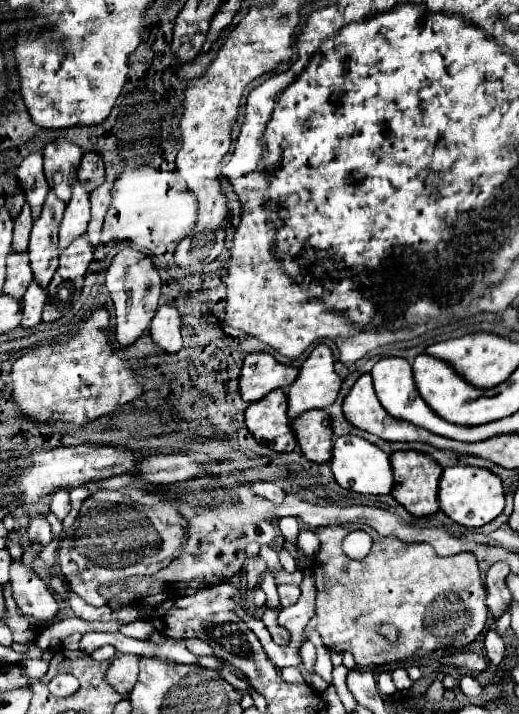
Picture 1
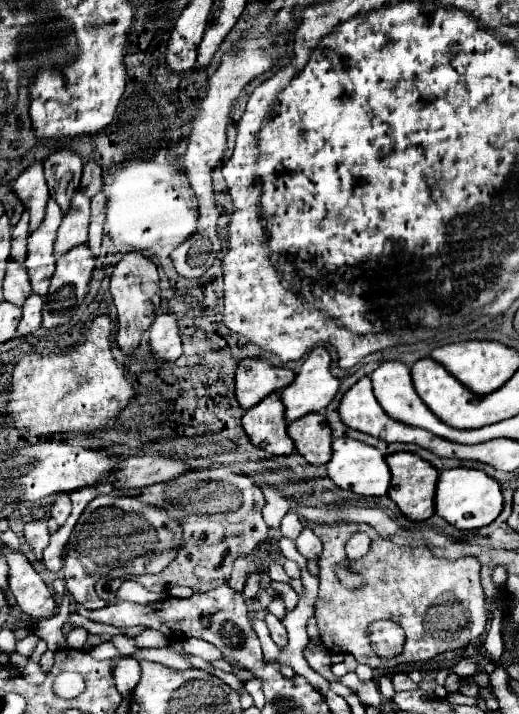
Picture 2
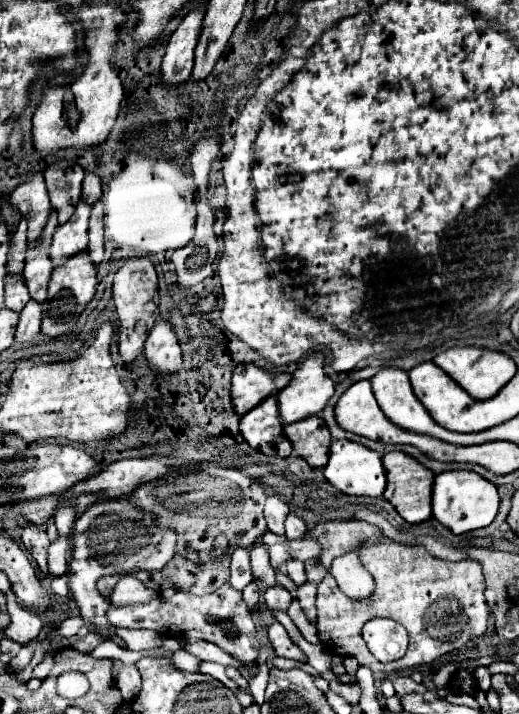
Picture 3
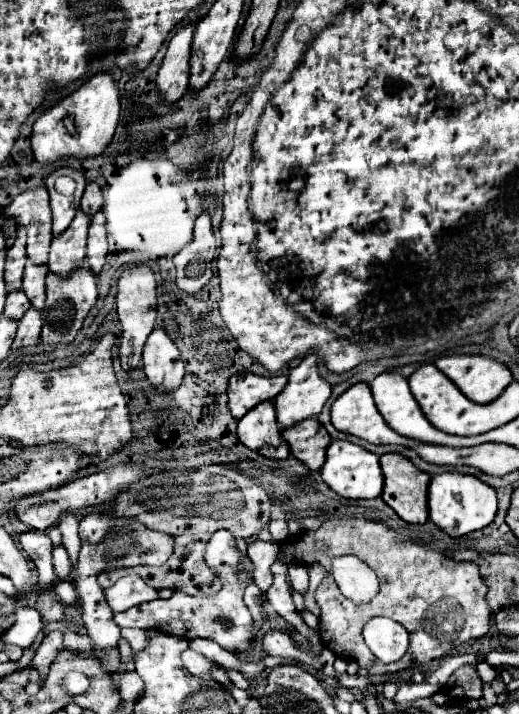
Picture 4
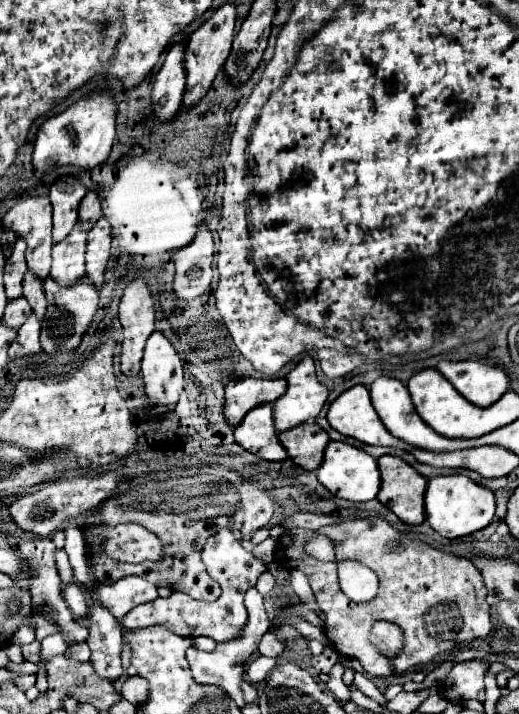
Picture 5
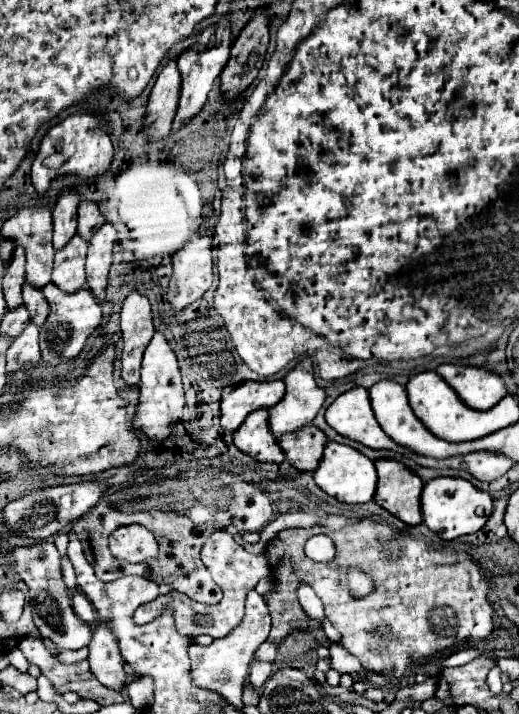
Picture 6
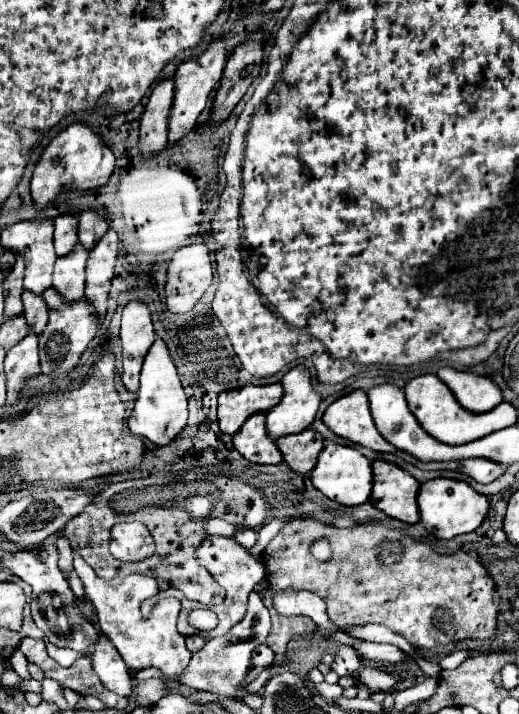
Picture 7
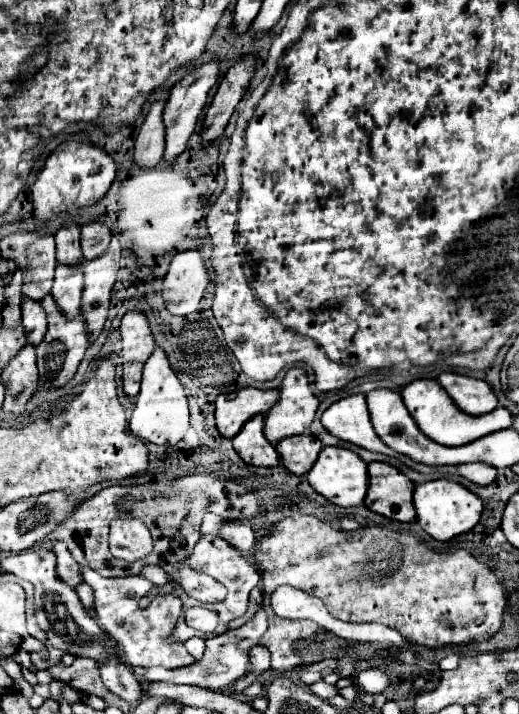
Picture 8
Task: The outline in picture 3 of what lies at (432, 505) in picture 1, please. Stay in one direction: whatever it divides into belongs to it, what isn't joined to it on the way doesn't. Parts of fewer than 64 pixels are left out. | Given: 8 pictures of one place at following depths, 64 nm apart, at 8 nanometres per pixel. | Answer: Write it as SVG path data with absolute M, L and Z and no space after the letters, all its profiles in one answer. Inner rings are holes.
M404 452L384 454L382 462L386 466L386 476L388 476L384 498L410 524L418 524L418 522L428 520L432 516L432 484L434 484L434 476L436 474L432 470L428 470L426 466L422 466L416 458L408 456Z

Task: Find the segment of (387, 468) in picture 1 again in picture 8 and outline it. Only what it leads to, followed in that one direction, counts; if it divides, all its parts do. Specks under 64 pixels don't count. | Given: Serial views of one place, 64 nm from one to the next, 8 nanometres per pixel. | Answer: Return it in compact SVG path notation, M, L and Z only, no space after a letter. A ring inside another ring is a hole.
M324 446L316 464L308 472L308 482L316 492L320 492L332 504L338 504L342 508L360 506L368 492L368 464L348 448Z

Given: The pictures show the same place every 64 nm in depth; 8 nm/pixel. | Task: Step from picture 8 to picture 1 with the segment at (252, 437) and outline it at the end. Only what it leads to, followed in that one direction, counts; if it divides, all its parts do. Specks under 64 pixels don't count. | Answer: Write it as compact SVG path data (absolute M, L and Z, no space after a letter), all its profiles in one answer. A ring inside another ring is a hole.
M274 390L246 410L246 428L258 442L268 444L276 452L292 452L296 448L286 408L288 398L284 390Z

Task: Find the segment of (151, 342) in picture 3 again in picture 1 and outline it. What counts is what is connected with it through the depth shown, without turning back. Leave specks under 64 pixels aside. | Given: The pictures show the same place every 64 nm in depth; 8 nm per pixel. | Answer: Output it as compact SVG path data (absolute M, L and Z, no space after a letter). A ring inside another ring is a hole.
M160 304L152 324L150 324L152 340L164 350L164 352L178 352L182 348L182 336L180 336L180 314L174 304Z

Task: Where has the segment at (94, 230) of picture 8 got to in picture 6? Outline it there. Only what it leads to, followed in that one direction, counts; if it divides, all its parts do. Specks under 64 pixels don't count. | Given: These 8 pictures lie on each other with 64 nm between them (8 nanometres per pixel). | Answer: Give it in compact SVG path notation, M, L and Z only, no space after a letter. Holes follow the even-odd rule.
M90 200L80 202L80 206L78 206L78 234L80 236L84 236L86 240L90 240L92 232L98 226L102 226L102 222L106 222L106 220L100 214L96 202L90 202Z

